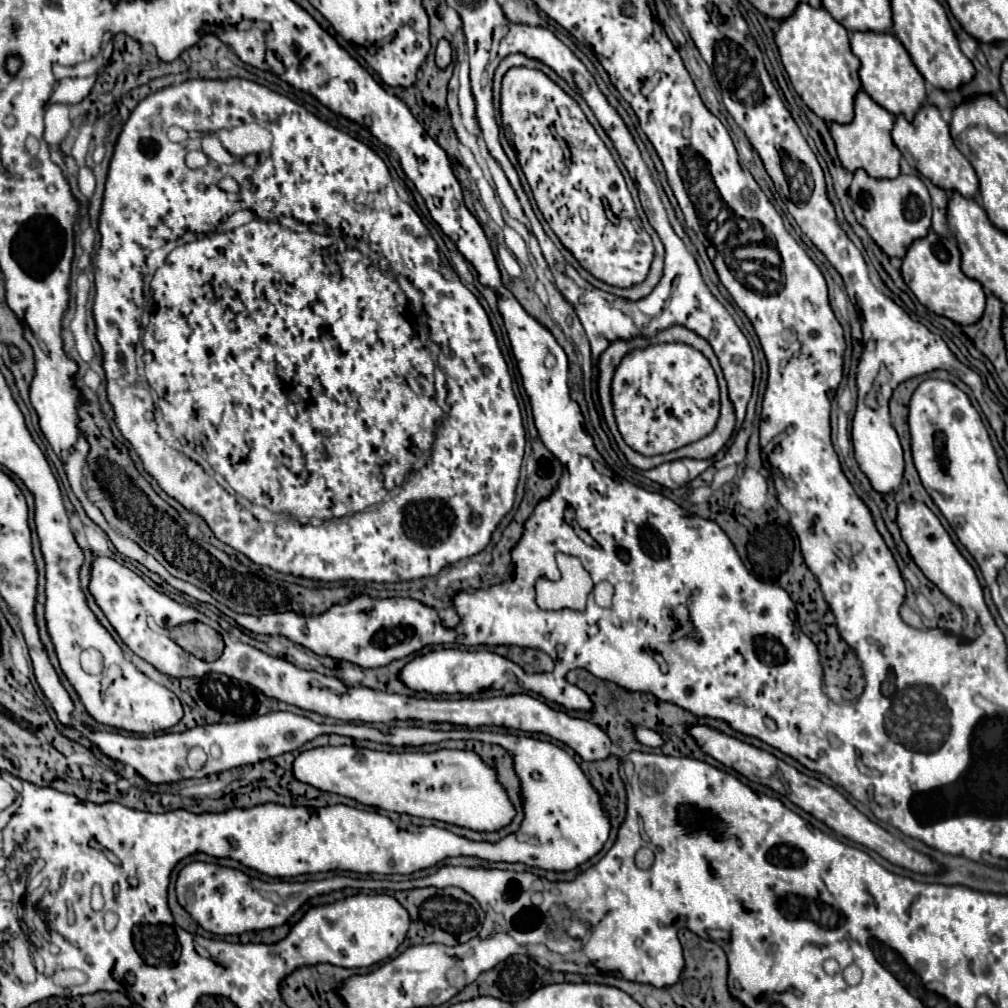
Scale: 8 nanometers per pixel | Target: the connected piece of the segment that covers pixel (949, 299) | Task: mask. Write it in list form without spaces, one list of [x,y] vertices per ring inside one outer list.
[[[930,230],[926,238],[916,240],[910,246],[910,250],[902,262],[902,278],[922,306],[926,306],[928,310],[932,310],[940,316],[950,318],[956,324],[962,324],[962,326],[976,324],[984,314],[986,294],[984,294],[980,282],[968,278],[962,272],[960,250],[958,250],[954,238],[938,236],[934,230]]]

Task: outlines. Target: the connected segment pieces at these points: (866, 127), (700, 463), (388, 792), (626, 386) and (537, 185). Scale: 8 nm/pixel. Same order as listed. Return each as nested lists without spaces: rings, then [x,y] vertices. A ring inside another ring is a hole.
[[[866,92],[856,96],[856,116],[850,124],[830,124],[830,134],[836,142],[836,152],[842,166],[848,172],[864,170],[872,178],[896,178],[900,174],[900,150],[894,146],[890,130],[894,126],[894,116],[878,106]]]
[[[684,458],[684,464],[686,464],[686,468],[688,468],[688,472],[690,472],[690,480],[692,480],[692,478],[696,478],[700,472],[704,472],[704,470],[712,464],[712,460],[692,460],[692,458]]]
[[[353,745],[324,746],[302,752],[294,760],[294,776],[318,790],[336,792],[398,814],[442,820],[472,830],[500,830],[514,818],[508,794],[496,782],[496,772],[468,750],[438,752],[376,752]]]
[[[682,342],[650,344],[632,350],[616,366],[612,408],[624,442],[642,456],[678,450],[708,436],[720,416],[720,388],[704,354]]]
[[[512,68],[506,72],[502,80],[500,112],[504,128],[512,136],[518,162],[532,188],[534,200],[544,220],[562,242],[562,246],[572,252],[572,256],[578,260],[582,268],[586,268],[592,276],[596,276],[598,280],[610,286],[628,288],[628,286],[634,286],[636,282],[642,282],[654,258],[652,240],[648,232],[642,228],[642,222],[636,214],[636,208],[626,188],[622,172],[614,162],[610,150],[604,146],[604,142],[598,138],[592,124],[586,120],[580,106],[540,70]],[[608,192],[624,192],[624,210],[626,210],[624,222],[618,220],[616,224],[610,224],[610,220],[606,218],[604,200]]]

